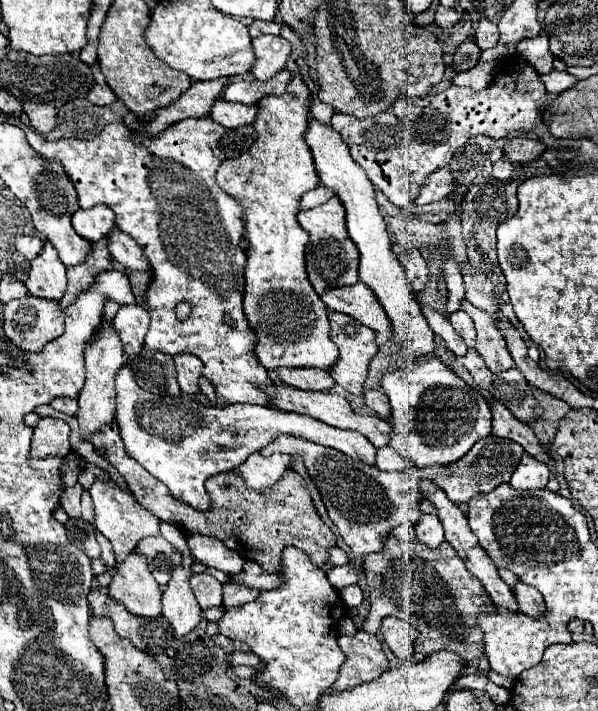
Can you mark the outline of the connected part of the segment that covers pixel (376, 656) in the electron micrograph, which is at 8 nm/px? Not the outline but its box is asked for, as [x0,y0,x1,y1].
[327,632,389,692]

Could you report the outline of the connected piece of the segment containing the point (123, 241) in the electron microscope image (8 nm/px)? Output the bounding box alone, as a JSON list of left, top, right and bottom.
[109,228,149,270]

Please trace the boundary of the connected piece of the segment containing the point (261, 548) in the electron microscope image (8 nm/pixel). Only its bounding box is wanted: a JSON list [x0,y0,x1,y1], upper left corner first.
[91,422,337,572]

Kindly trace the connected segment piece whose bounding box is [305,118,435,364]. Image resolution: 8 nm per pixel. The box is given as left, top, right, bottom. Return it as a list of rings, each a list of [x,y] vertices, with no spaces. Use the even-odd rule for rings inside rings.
[[[311,118],[305,134],[307,134],[305,140],[313,152],[313,158],[315,158],[315,168],[321,178],[321,184],[335,190],[333,194],[341,200],[341,204],[345,208],[347,230],[349,230],[351,240],[357,244],[359,258],[361,258],[359,280],[365,282],[375,292],[375,296],[383,304],[387,316],[391,318],[391,324],[393,324],[391,340],[395,342],[397,352],[401,354],[401,360],[405,364],[409,364],[417,356],[431,354],[435,348],[435,334],[429,328],[419,304],[415,302],[411,284],[407,282],[401,262],[391,252],[391,240],[389,240],[389,234],[385,228],[385,218],[381,216],[377,202],[375,202],[373,184],[365,176],[363,168],[359,168],[359,164],[355,164],[355,160],[351,160],[347,144],[341,140],[341,136],[331,126],[323,126],[315,118]]]

